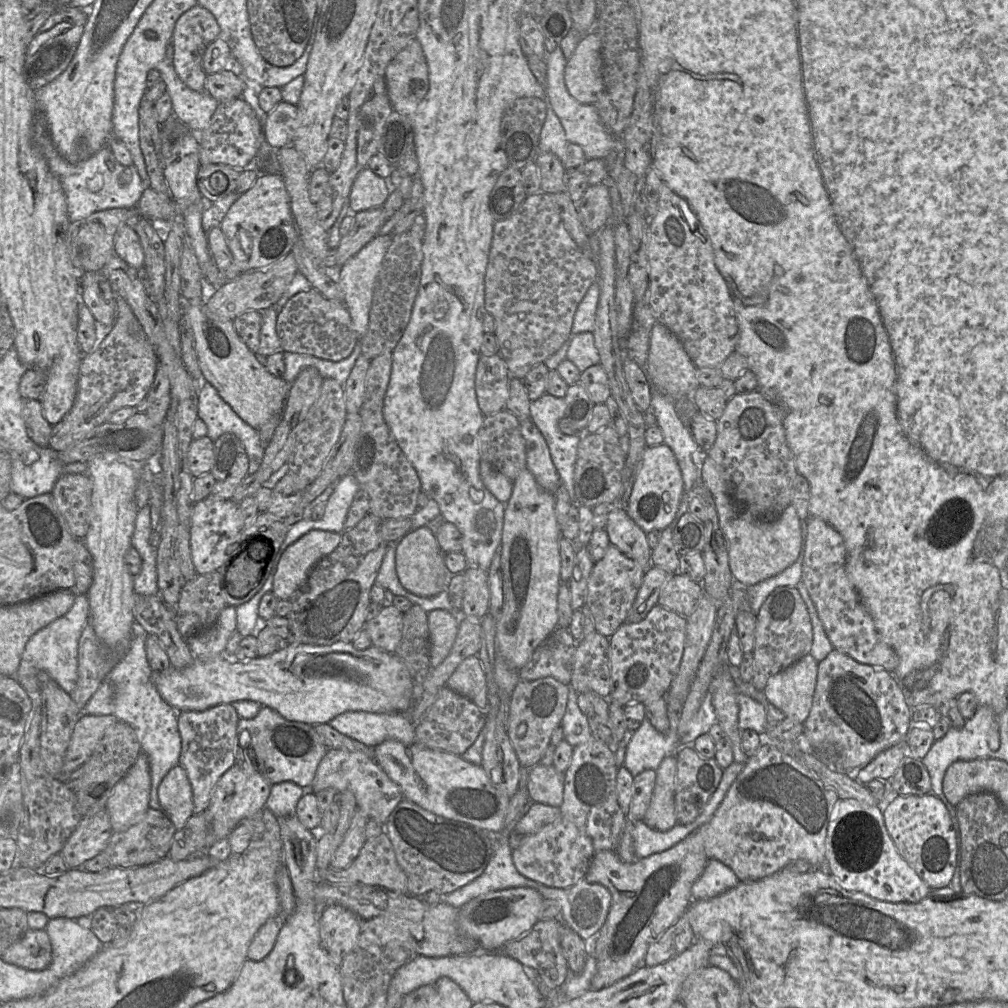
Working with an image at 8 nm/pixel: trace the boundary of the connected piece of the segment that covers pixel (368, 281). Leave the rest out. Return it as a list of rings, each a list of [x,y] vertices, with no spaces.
[[[390,234],[375,236],[335,272],[338,285],[344,296],[343,303],[350,314],[353,329],[359,338],[362,338],[368,331],[375,282],[391,242],[392,235]]]

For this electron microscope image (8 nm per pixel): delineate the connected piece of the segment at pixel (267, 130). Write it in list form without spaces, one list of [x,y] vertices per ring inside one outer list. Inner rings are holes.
[[[281,101],[263,117],[263,133],[273,149],[291,145],[298,116],[297,105]]]

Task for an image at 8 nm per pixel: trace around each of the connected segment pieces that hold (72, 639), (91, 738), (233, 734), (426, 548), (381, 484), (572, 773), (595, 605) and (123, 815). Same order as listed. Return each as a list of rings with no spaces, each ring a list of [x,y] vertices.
[[[85,594],[77,595],[70,610],[35,633],[26,643],[14,678],[28,695],[38,701],[41,697],[39,673],[46,673],[64,691],[72,694],[78,681],[78,645],[82,631],[90,622],[89,602]]]
[[[81,713],[68,746],[62,775],[70,775],[84,765],[104,736],[106,730],[118,721],[114,715]]]
[[[219,704],[204,711],[178,712],[178,729],[181,736],[179,764],[185,769],[192,787],[195,814],[207,810],[218,780],[236,763],[239,720],[240,717],[232,704]]]
[[[423,526],[410,530],[395,544],[395,567],[401,585],[420,597],[433,597],[448,589],[452,574],[445,564],[445,553],[436,536]]]
[[[391,351],[370,360],[365,378],[364,401],[359,412],[362,419],[361,432],[351,470],[358,481],[359,489],[365,490],[369,496],[369,513],[382,521],[411,518],[418,510],[417,499],[421,492],[418,474],[397,444],[383,416],[391,371]]]
[[[594,736],[574,747],[569,767],[564,772],[563,802],[560,815],[575,824],[592,840],[595,852],[617,852],[626,815],[619,806],[616,789],[615,750]]]
[[[610,545],[603,558],[594,563],[588,579],[586,605],[593,615],[598,633],[610,638],[626,622],[642,584],[645,570],[614,545]]]
[[[141,751],[126,775],[114,786],[107,801],[113,832],[136,824],[150,808],[151,775],[148,756]]]

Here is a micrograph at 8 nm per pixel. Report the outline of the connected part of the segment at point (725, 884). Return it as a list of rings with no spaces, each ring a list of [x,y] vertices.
[[[709,859],[704,871],[692,885],[692,901],[714,898],[738,885],[738,877],[728,866],[716,859]]]

